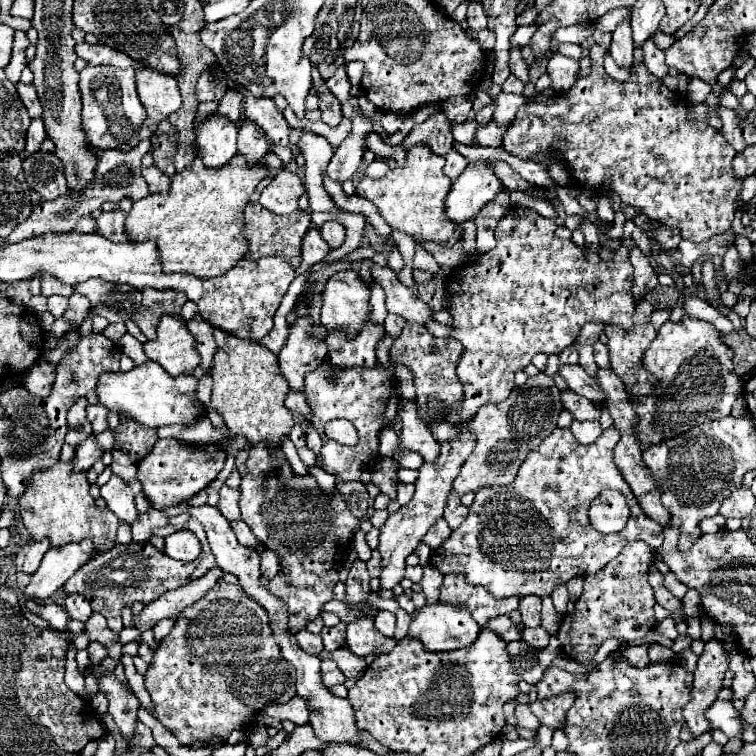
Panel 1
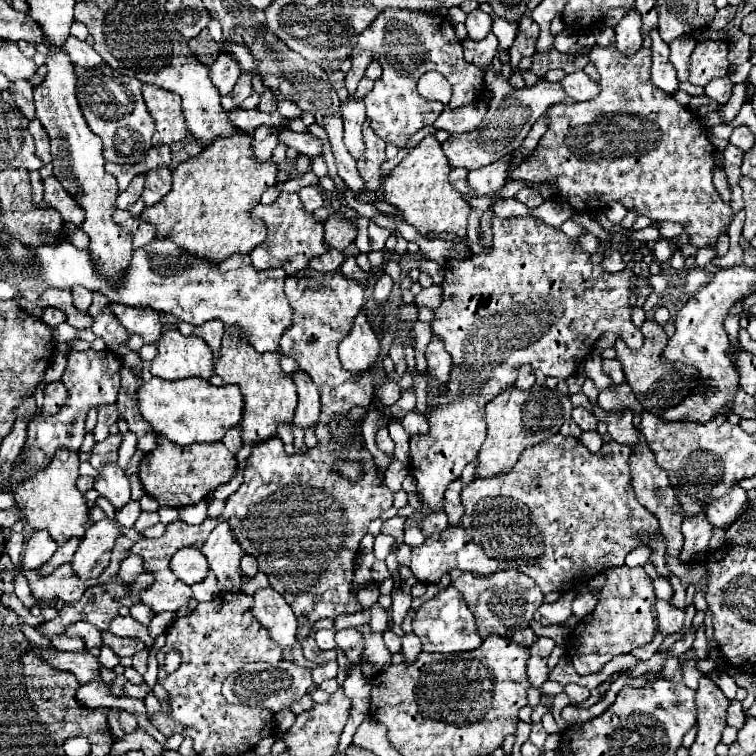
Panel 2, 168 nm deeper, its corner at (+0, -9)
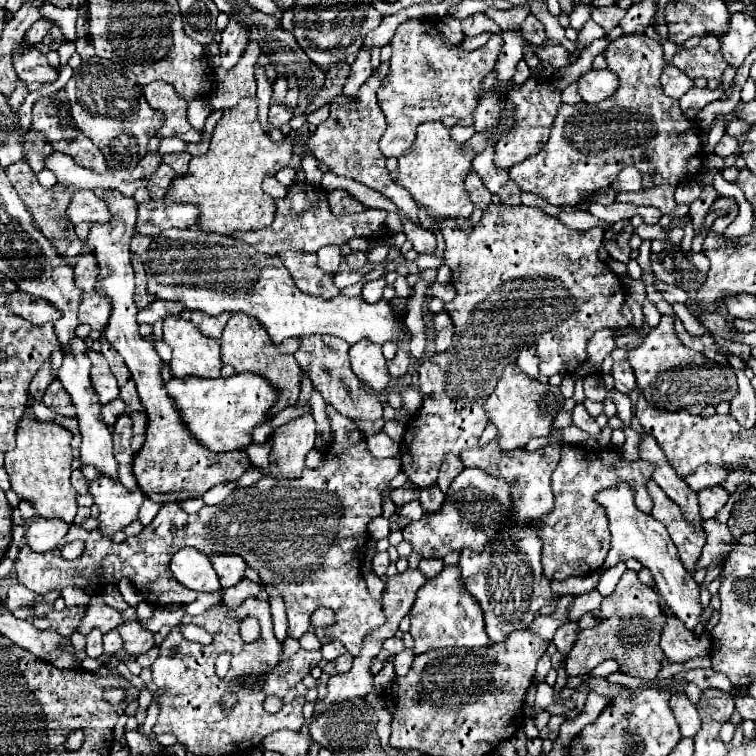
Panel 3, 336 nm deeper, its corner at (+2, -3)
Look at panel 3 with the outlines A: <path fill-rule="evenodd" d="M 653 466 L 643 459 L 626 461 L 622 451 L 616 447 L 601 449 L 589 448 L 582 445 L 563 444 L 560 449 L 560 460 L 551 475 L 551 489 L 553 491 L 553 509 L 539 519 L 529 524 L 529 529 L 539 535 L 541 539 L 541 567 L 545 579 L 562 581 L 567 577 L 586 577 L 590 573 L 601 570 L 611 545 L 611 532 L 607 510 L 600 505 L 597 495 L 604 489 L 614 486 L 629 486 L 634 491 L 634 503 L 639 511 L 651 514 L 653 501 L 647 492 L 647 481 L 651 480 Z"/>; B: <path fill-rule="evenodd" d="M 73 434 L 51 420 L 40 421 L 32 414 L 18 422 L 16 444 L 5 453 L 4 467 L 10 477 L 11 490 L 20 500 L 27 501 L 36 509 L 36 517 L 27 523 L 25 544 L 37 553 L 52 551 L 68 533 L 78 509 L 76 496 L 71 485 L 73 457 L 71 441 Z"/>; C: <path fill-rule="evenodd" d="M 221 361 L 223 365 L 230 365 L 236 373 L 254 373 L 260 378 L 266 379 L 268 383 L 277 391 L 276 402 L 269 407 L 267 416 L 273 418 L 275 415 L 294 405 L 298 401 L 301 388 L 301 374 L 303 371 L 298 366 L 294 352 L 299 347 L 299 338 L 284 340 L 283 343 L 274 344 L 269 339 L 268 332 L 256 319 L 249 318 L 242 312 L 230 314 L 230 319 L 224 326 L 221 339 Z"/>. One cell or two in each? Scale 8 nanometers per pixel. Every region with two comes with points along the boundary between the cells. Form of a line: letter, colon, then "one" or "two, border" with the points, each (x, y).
A: one
B: two, border (36, 517), (59, 518), (69, 524)
C: one

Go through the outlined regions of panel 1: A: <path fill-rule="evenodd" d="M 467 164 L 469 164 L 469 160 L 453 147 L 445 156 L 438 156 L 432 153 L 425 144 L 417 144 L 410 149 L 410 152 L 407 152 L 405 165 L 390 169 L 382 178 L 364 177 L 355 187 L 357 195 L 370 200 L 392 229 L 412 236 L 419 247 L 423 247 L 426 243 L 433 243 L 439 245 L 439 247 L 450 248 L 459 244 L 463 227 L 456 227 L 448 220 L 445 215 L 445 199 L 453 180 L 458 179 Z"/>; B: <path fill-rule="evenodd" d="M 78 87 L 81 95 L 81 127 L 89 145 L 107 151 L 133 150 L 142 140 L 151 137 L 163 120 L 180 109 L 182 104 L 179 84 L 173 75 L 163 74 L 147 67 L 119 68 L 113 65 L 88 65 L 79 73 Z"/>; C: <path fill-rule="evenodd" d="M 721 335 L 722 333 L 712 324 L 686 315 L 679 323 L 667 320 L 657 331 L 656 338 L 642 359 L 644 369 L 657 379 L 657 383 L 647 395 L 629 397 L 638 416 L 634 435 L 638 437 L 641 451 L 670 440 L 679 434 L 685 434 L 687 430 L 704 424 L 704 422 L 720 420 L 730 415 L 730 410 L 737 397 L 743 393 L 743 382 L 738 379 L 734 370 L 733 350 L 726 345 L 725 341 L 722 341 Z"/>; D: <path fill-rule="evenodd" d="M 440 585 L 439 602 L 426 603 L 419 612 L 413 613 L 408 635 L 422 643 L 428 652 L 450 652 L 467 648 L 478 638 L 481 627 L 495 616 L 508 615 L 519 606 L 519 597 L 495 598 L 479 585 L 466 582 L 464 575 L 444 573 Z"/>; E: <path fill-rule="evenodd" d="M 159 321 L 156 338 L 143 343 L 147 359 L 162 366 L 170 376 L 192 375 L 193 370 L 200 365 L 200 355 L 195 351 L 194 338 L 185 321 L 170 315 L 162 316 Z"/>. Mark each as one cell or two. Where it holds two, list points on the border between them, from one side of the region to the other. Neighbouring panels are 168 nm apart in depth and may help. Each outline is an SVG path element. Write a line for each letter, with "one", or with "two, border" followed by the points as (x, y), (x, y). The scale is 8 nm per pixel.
A: two, border (445, 156), (442, 171), (452, 181)
B: two, border (135, 69), (136, 92), (145, 111), (137, 134), (141, 140)
C: one
D: two, border (439, 601), (454, 606), (464, 606), (481, 626)
E: one

